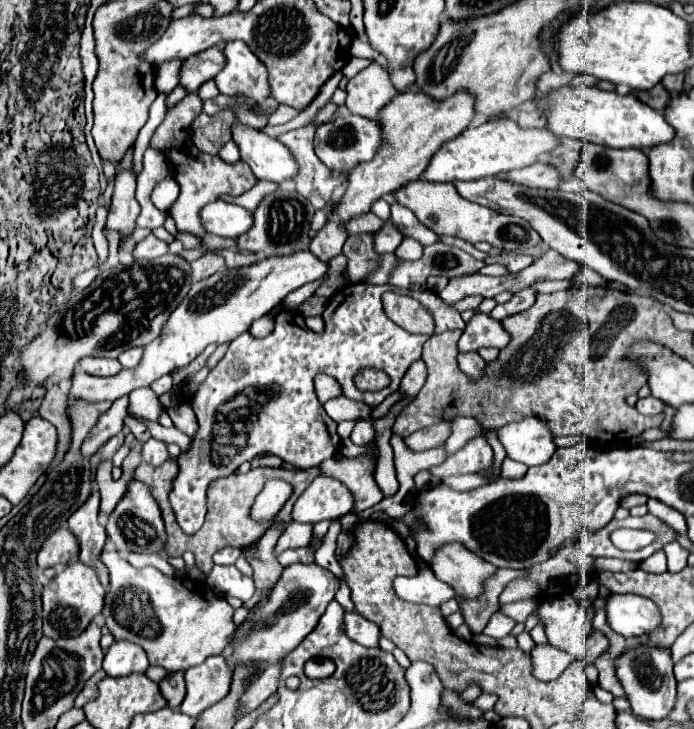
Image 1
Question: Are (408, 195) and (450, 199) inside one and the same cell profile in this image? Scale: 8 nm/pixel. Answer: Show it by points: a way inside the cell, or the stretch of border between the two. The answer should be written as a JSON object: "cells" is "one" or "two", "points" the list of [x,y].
{"cells":"one","points":[[429,201]]}

